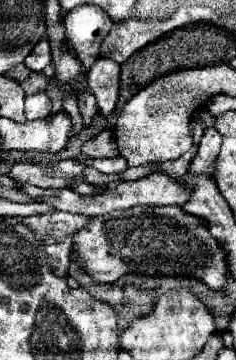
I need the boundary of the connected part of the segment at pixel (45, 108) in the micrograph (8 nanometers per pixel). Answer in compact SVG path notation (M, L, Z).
M45 92L31 94L31 96L25 98L25 116L27 116L27 120L45 118L51 112L51 108L53 108L51 98Z

